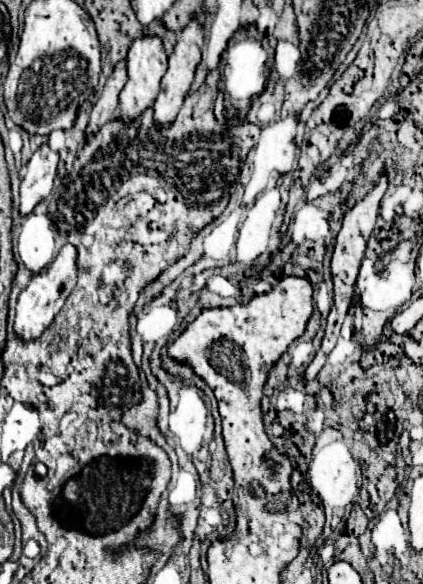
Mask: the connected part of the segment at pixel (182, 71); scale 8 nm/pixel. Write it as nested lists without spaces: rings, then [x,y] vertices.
[[[193,17],[189,21],[189,25],[179,33],[179,39],[173,47],[173,53],[169,55],[169,67],[167,67],[167,73],[163,75],[163,81],[161,81],[161,93],[157,97],[157,101],[153,103],[153,109],[155,109],[155,119],[159,125],[169,125],[173,119],[177,117],[181,105],[183,105],[183,99],[185,95],[189,94],[190,87],[193,83],[195,71],[197,65],[201,63],[202,46],[204,31],[199,24],[199,17]]]

